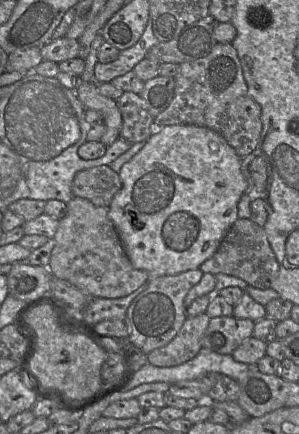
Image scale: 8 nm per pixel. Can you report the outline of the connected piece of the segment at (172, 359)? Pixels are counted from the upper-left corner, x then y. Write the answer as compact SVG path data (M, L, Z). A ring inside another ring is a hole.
M206 313L188 316L167 345L147 354L148 363L158 367L173 367L193 359L203 347L203 336L210 318Z

